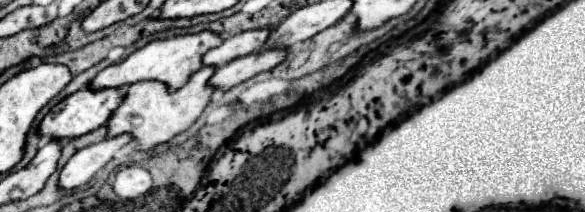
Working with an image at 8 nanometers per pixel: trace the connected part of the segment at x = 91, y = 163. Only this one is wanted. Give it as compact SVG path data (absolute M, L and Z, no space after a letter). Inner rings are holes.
M120 135L114 139L102 139L100 143L80 149L62 167L60 177L58 177L58 187L64 191L72 191L86 185L96 175L96 171L100 171L112 159L112 155L120 147L124 147L128 141L130 141L130 135Z

